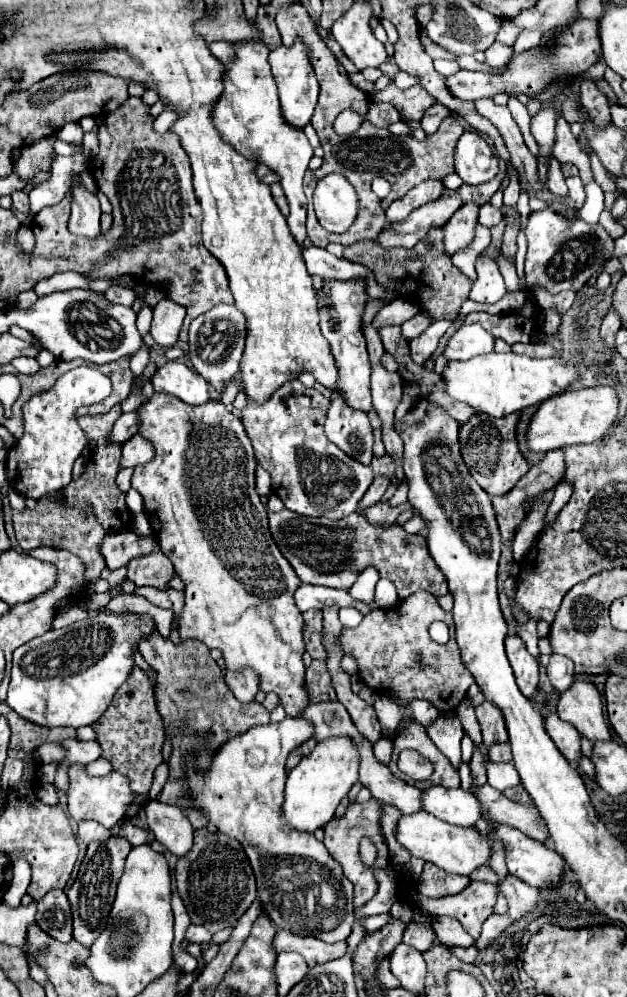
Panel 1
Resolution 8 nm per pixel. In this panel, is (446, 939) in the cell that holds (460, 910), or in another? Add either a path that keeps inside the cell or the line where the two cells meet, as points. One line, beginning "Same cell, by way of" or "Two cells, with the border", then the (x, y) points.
Two cells, with the border (432, 917), (448, 916), (449, 918), (454, 918), (455, 920), (458, 920), (461, 923), (461, 926), (475, 939)

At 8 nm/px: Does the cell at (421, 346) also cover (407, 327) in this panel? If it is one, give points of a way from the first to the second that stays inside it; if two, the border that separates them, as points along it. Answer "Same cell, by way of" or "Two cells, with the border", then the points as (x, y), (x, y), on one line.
Two cells, with the border (409, 341), (414, 340), (415, 338), (417, 338), (417, 336), (423, 334), (423, 332), (425, 332), (425, 330), (434, 321)

